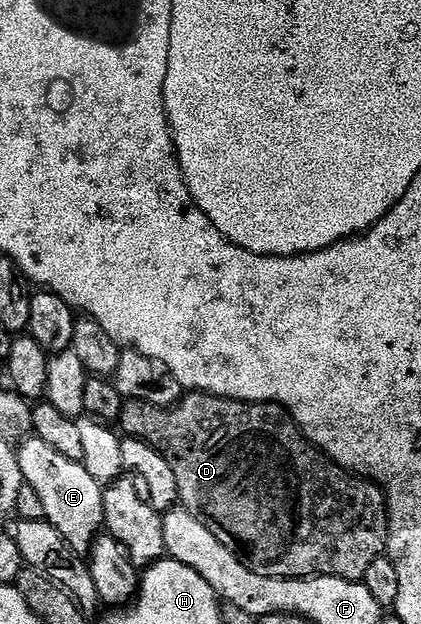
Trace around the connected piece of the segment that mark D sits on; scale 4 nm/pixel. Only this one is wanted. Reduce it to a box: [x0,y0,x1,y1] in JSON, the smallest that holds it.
[119,393,385,583]

